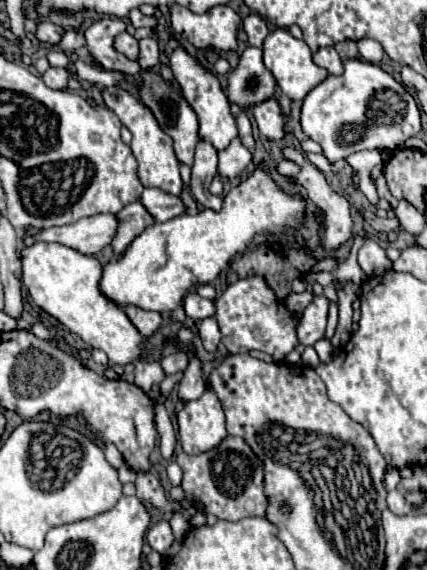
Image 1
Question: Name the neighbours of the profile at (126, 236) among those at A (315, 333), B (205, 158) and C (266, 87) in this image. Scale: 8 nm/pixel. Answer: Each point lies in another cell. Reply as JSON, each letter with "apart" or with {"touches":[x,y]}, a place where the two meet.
{"A":"apart","B":"apart","C":"apart"}

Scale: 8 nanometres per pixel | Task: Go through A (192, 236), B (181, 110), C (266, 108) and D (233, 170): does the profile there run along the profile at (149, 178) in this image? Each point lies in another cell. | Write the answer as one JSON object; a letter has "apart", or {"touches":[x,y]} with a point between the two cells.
{"A":"apart","B":{"touches":[160,127]},"C":"apart","D":"apart"}

